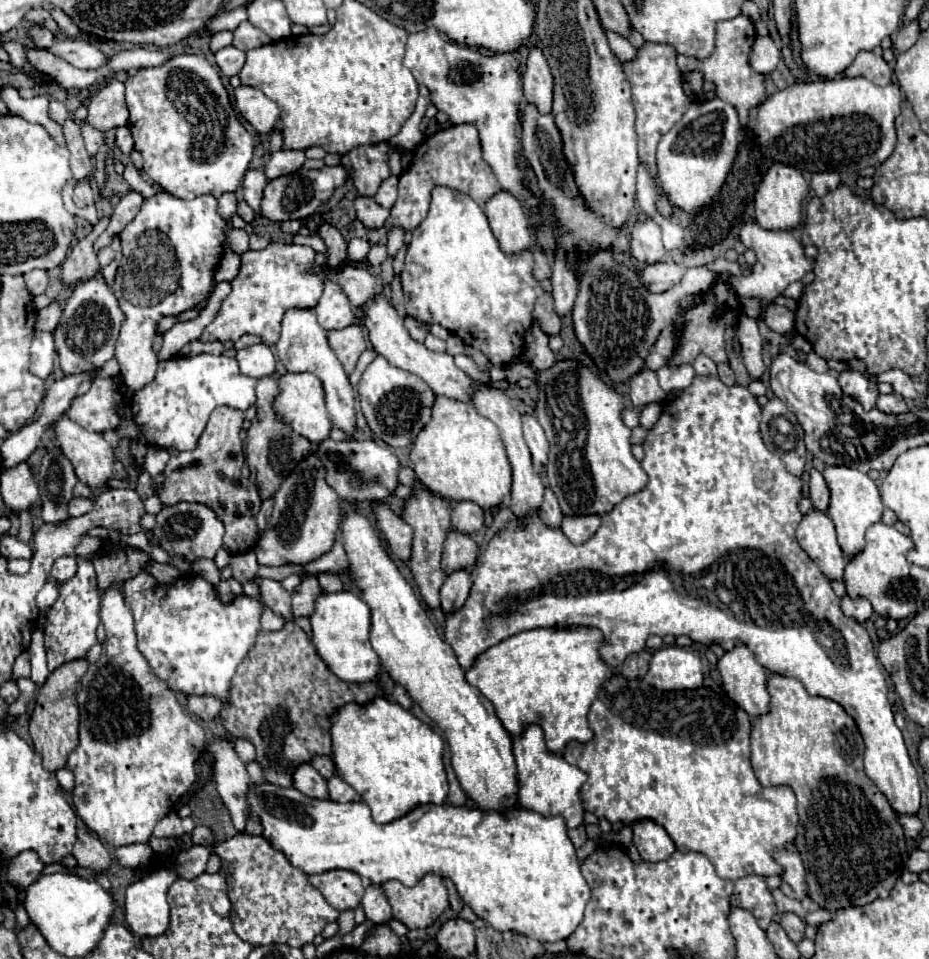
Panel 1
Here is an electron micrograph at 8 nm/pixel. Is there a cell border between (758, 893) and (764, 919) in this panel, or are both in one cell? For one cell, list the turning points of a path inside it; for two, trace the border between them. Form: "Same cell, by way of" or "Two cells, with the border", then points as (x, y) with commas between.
Same cell, by way of (762, 906)

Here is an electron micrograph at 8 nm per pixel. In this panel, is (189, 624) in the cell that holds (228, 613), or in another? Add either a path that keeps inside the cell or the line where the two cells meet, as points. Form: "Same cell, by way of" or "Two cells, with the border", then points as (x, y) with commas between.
Same cell, by way of (207, 604)

